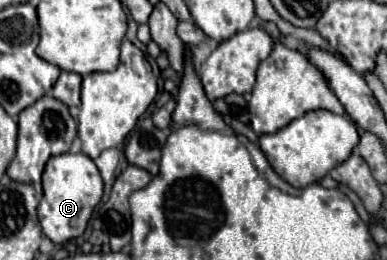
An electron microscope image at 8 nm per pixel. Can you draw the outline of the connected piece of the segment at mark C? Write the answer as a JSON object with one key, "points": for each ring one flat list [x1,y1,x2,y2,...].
{"points":[[59,154,51,156,41,176,43,194,37,208,43,234,55,244,63,244,85,232,93,208,103,196,103,180,95,162,85,154]]}

